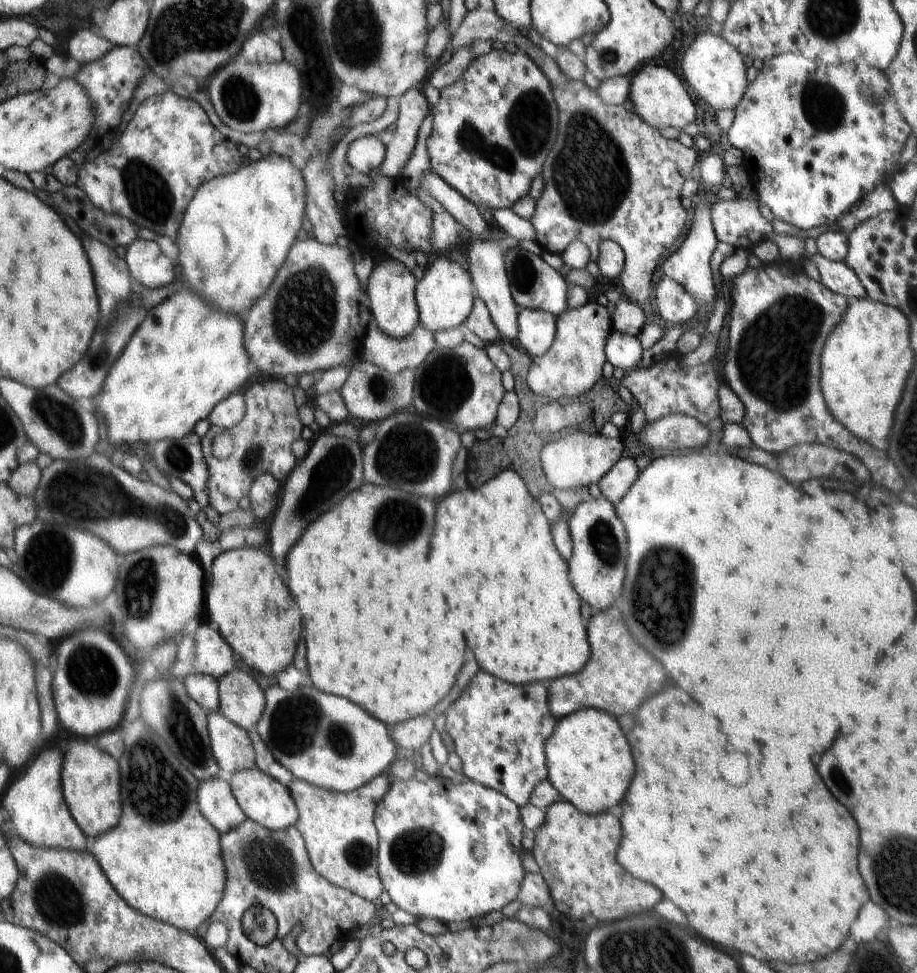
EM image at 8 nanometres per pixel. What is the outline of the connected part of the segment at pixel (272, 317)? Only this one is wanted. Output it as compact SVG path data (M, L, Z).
M312 235L307 240L296 239L266 294L250 308L246 320L242 320L243 342L249 362L256 366L256 370L270 376L292 374L299 377L316 370L351 367L364 352L365 331L373 318L370 305L367 291L356 277L352 252L348 248L337 242L322 244Z

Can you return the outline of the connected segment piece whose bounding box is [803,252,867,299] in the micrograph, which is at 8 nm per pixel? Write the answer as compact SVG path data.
M804 252L803 259L811 259L814 262L820 273L821 283L832 292L846 298L862 299L867 297L861 280L855 276L854 270L851 270L845 261L828 260L818 252L812 257Z

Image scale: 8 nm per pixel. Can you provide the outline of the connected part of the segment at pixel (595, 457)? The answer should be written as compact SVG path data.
M575 428L568 434L549 439L541 450L541 465L548 482L557 489L575 490L598 483L623 456L621 439L611 439L598 434L582 433Z

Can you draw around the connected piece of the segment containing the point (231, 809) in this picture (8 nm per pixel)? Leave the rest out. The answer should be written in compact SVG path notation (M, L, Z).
M217 776L199 782L197 803L204 818L219 833L227 833L247 819L229 783Z

